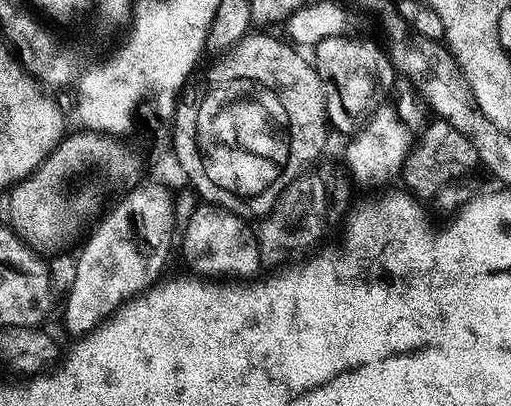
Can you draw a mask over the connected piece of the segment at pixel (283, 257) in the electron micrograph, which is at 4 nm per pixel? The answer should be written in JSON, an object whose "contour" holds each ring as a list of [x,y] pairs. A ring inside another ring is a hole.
{"contour":[[[306,174],[300,177],[298,180],[293,180],[291,186],[287,188],[284,192],[284,194],[280,197],[280,199],[277,200],[276,205],[274,208],[270,209],[269,213],[266,213],[265,216],[263,216],[259,221],[259,228],[257,226],[256,229],[256,237],[257,237],[257,242],[258,242],[258,248],[260,248],[260,260],[262,267],[264,269],[268,268],[275,268],[271,270],[277,270],[280,268],[277,268],[281,265],[284,264],[285,261],[288,260],[289,256],[295,252],[299,252],[301,250],[307,250],[311,247],[313,247],[315,244],[319,243],[324,232],[327,232],[327,226],[324,222],[324,217],[325,217],[325,212],[327,210],[327,205],[328,205],[328,185],[324,184],[324,182],[317,176],[313,176],[314,174]]]}

